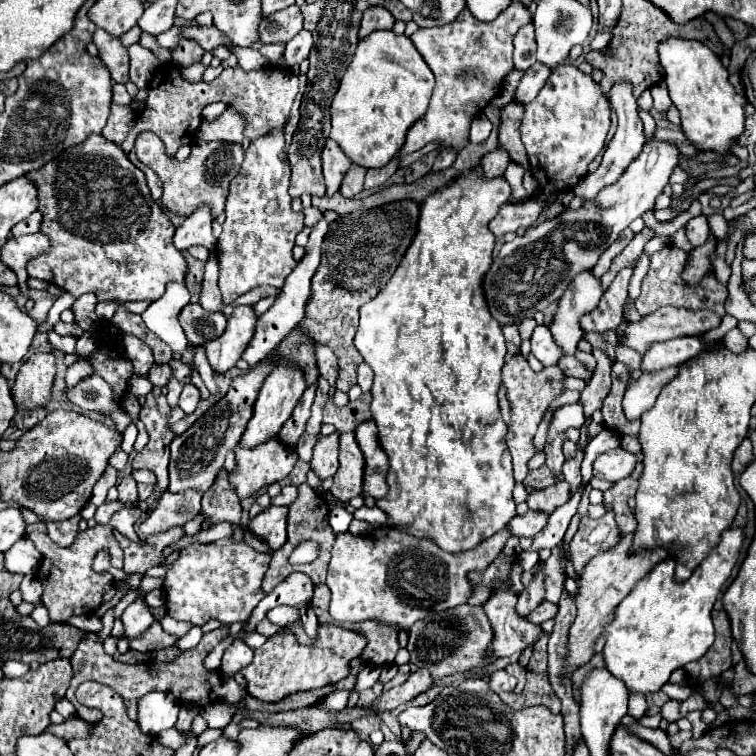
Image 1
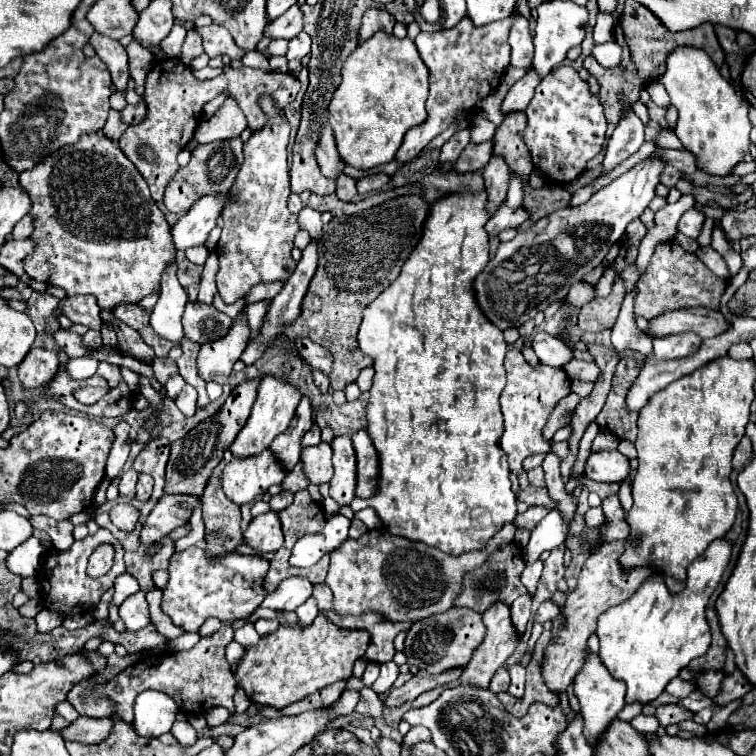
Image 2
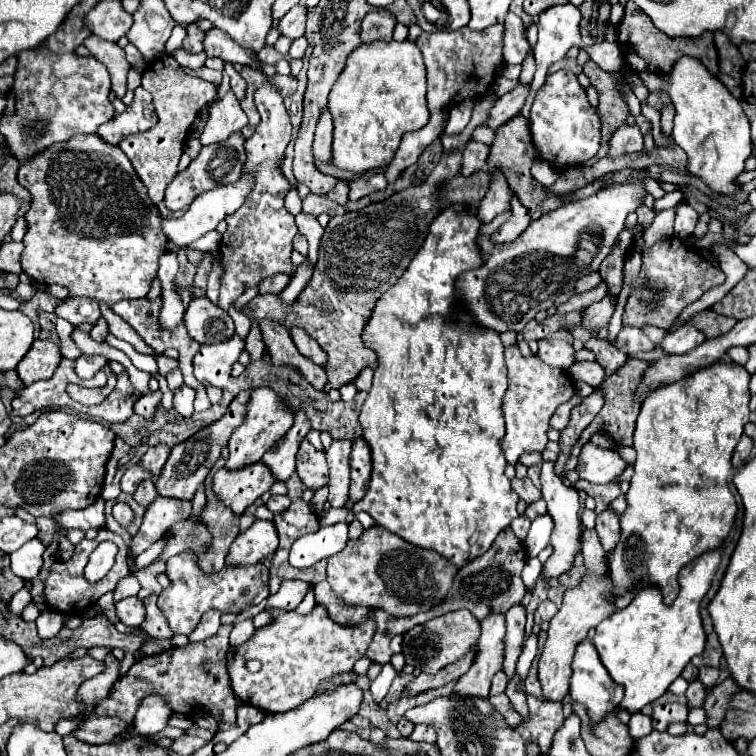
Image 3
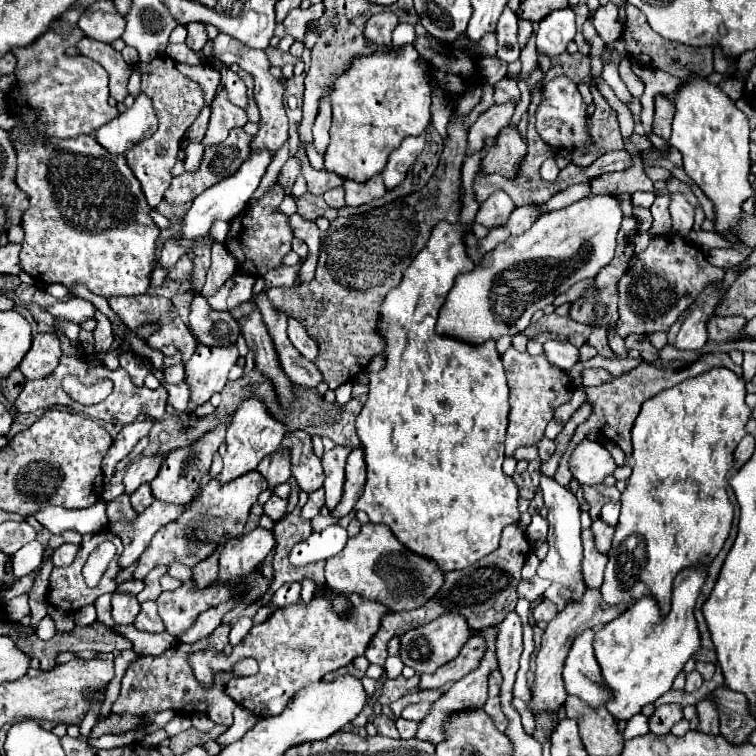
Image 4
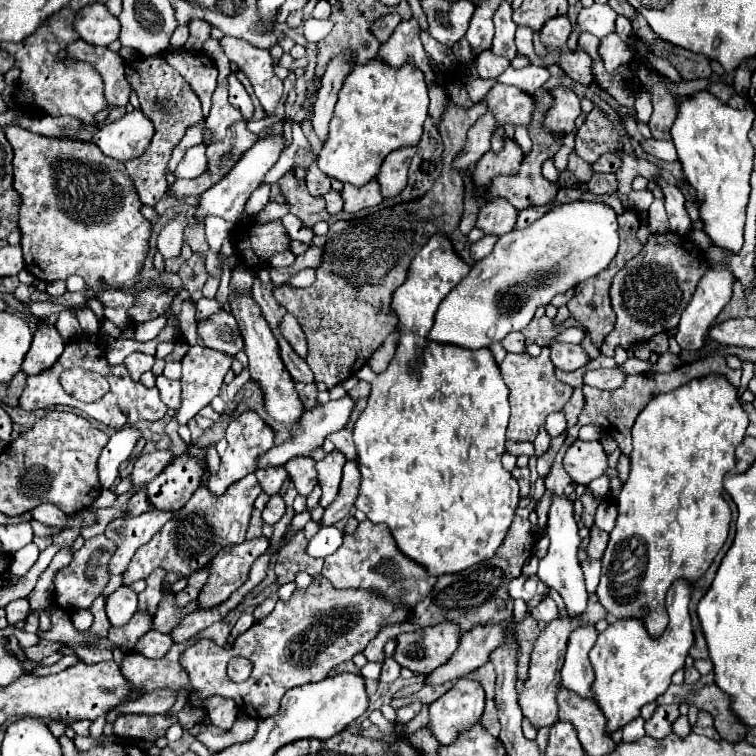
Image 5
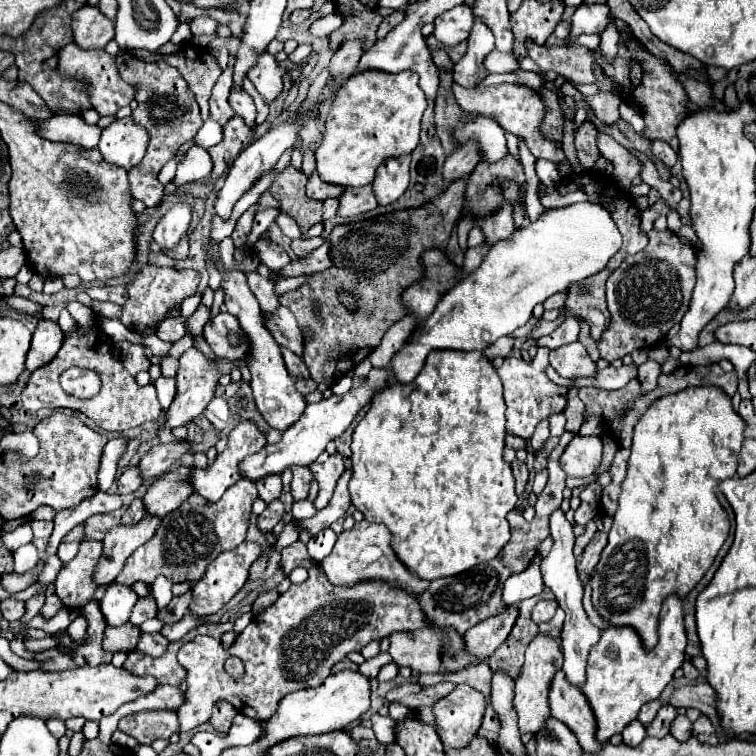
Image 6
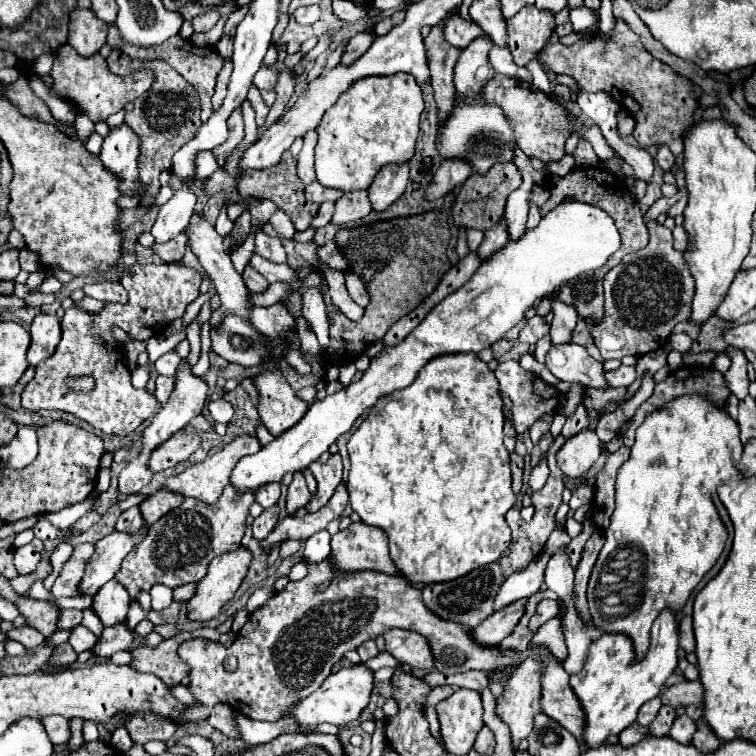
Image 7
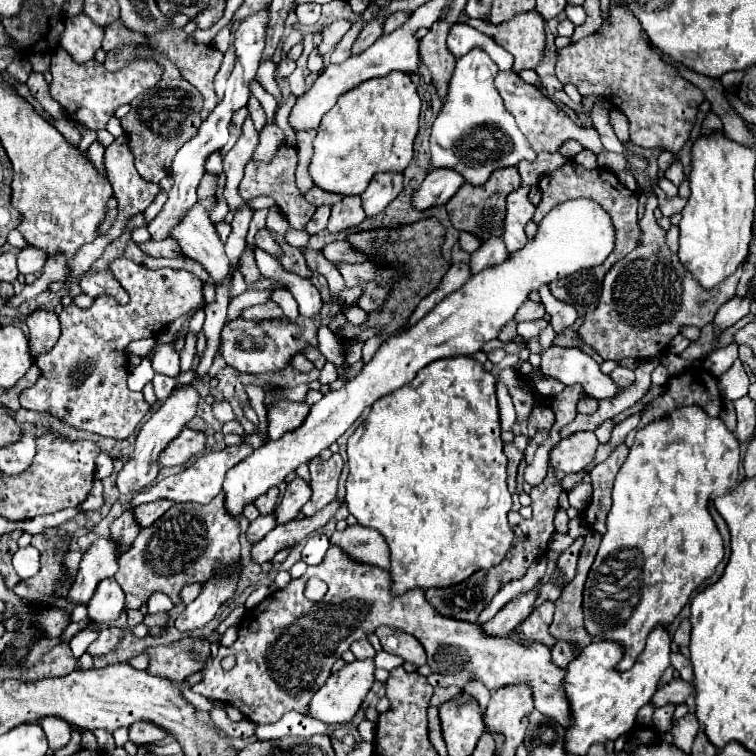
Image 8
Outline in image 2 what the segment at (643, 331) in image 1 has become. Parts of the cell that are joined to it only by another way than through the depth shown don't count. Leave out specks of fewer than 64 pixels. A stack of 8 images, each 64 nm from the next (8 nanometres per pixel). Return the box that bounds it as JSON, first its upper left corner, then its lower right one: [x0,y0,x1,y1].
[646,308,726,340]

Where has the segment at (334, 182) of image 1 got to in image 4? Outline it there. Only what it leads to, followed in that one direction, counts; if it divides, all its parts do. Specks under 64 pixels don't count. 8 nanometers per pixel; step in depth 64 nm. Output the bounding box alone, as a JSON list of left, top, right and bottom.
[314,98,332,154]

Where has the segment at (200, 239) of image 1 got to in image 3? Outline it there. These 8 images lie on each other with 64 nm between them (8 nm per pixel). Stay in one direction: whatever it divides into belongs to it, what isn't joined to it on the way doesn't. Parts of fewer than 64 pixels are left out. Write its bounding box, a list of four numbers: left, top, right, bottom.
[162,176,252,248]

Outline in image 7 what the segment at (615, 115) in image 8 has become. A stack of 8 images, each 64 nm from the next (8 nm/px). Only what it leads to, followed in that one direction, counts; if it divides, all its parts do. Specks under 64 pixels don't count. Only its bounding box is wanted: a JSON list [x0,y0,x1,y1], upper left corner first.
[617,110,635,135]

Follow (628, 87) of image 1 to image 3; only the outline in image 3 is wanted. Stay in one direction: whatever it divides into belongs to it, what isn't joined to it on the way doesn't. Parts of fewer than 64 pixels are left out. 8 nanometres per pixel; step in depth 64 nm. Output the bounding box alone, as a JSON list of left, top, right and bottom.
[610,124,642,158]

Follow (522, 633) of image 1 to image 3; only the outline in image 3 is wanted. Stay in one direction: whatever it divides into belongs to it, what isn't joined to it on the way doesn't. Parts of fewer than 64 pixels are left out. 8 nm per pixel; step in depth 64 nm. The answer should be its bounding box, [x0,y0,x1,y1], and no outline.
[454,612,506,696]

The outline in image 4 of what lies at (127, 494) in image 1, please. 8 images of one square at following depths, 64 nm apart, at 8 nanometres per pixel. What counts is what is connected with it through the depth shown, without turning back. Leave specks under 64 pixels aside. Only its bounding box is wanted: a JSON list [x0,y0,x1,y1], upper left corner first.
[122,456,162,494]

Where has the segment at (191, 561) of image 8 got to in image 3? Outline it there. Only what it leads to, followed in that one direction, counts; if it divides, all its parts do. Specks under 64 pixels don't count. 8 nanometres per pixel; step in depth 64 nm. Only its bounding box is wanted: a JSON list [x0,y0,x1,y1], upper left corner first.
[160,462,276,560]

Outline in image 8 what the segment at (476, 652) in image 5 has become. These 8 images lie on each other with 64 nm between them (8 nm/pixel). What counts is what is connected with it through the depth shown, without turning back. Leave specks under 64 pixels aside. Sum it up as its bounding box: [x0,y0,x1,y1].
[480,586,538,636]

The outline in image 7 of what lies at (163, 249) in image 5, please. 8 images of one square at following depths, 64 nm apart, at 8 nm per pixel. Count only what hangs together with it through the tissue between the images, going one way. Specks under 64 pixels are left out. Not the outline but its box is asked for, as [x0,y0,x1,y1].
[152,184,196,242]

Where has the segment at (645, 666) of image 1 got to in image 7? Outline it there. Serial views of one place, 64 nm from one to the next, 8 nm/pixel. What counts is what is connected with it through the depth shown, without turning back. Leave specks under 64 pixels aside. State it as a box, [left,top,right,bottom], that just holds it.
[570,608,678,748]

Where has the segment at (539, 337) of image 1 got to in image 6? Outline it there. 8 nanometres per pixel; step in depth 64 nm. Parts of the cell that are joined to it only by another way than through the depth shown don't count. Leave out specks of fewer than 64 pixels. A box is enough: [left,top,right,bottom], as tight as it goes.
[550,342,596,378]

